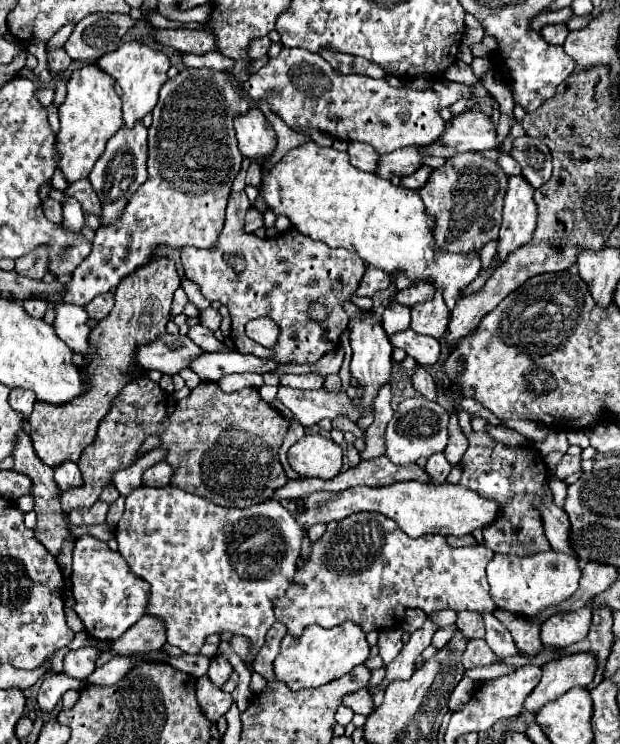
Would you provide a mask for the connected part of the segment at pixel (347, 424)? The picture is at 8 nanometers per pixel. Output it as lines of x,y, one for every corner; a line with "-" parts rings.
339,416
332,421
332,426
334,429
338,429
343,433
350,431
352,432
356,438
363,439
363,435
365,435
365,430
359,428
355,423
349,421
347,417

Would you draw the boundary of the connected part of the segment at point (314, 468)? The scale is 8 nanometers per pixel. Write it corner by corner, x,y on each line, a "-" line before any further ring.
305,435
289,447
287,461
301,477
333,479
341,471
343,451
323,435

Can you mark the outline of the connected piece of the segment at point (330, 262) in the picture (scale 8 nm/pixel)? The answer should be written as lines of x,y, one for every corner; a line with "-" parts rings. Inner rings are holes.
231,191
227,203
227,219
221,231
221,241
217,249
193,249
181,247
181,263
185,275
201,287
203,297
207,293
215,293
217,301
227,305
231,313
231,341
237,351
251,353
261,359
273,359
279,365
283,363
315,363
325,353
339,347
339,335
347,329
347,313
343,311
343,303
351,299
357,291
361,277
365,273
365,263
357,253
349,253
347,249
331,249
321,241
309,241
309,237
301,237
297,231
285,231
275,239
259,239
255,235
247,235
243,231
245,215
251,203
245,191
-
225,255
243,255
245,269
237,273
227,261
-
317,301
327,307
329,319
323,323
315,323
307,317
309,303
-
257,317
271,317
279,329
279,341
271,349
263,349
255,341
245,335
245,325

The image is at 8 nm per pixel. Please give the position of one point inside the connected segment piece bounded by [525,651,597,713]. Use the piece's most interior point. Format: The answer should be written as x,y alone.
577,670

